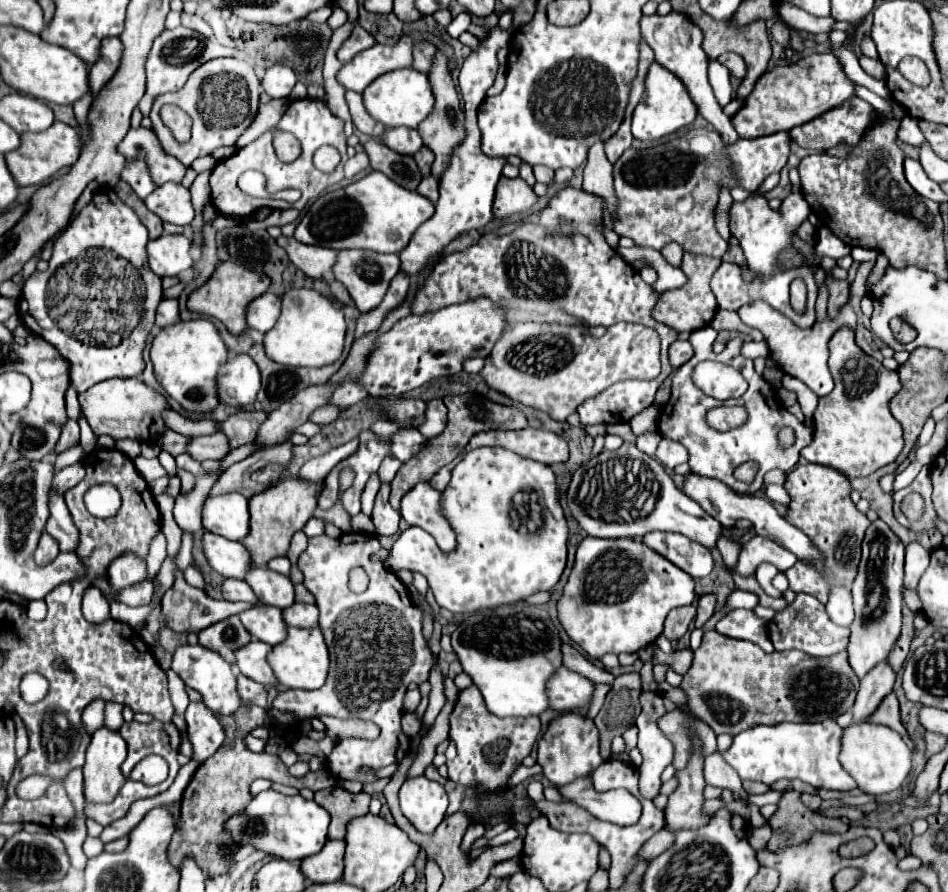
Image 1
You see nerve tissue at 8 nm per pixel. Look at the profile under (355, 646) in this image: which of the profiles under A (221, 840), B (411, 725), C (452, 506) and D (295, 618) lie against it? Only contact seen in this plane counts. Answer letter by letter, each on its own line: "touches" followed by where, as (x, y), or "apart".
A: touches (331, 774)
B: touches (402, 728)
C: touches (386, 568)
D: touches (318, 614)

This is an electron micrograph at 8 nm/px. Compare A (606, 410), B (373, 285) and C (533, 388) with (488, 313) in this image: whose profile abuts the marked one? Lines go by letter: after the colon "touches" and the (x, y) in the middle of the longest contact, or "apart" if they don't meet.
A: touches (467, 301)
B: apart
C: touches (496, 342)

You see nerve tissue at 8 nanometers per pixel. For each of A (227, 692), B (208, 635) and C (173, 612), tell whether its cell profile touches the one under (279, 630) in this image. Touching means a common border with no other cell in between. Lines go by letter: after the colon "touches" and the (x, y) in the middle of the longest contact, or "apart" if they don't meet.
A: apart
B: touches (244, 626)
C: touches (246, 610)

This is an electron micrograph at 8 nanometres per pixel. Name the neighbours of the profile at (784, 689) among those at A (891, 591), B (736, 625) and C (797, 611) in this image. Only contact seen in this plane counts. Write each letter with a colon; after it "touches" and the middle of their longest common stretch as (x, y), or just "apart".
A: touches (850, 665)
B: touches (745, 640)
C: touches (808, 653)

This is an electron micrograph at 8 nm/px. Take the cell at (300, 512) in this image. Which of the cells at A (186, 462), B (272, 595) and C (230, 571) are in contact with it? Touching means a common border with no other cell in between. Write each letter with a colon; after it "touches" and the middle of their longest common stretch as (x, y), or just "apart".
A: apart
B: touches (259, 567)
C: touches (247, 552)

